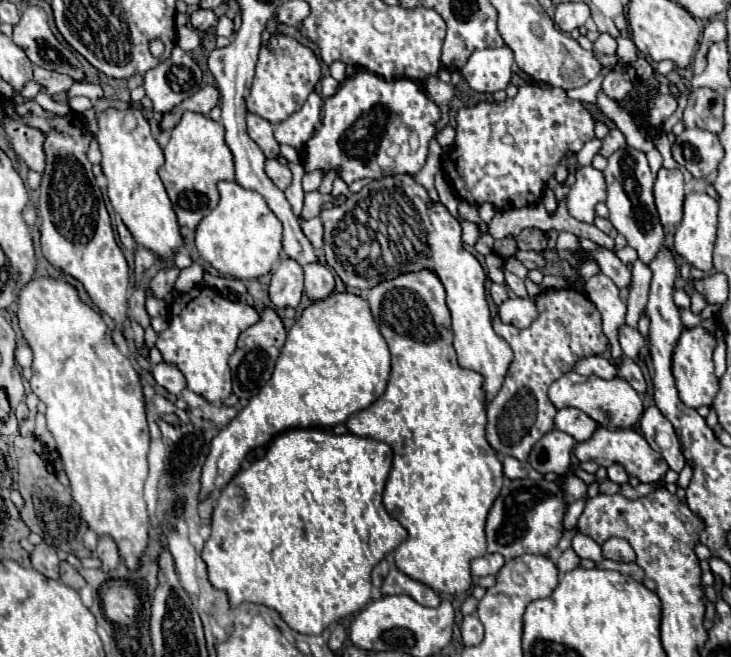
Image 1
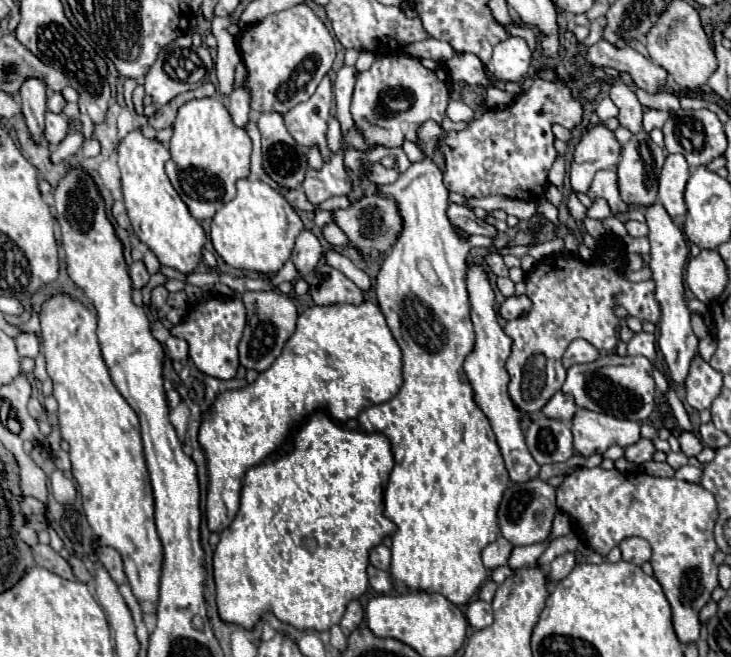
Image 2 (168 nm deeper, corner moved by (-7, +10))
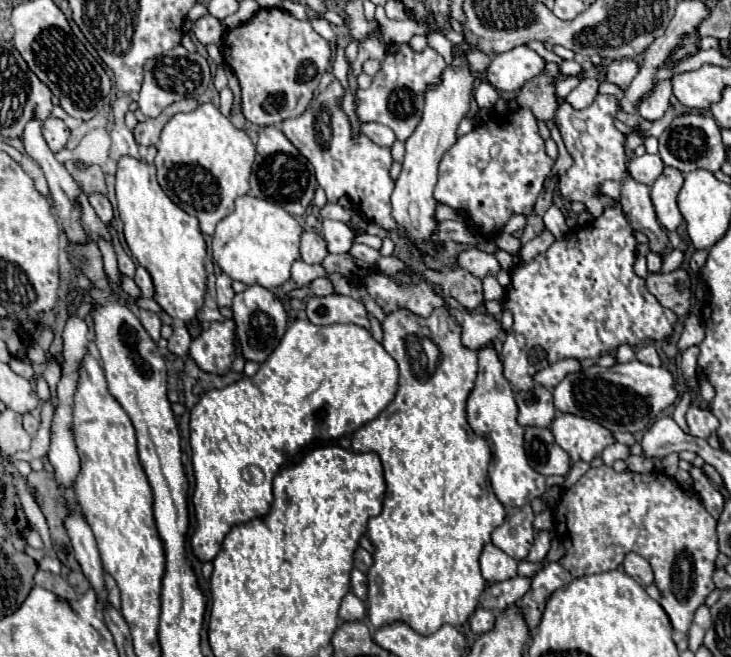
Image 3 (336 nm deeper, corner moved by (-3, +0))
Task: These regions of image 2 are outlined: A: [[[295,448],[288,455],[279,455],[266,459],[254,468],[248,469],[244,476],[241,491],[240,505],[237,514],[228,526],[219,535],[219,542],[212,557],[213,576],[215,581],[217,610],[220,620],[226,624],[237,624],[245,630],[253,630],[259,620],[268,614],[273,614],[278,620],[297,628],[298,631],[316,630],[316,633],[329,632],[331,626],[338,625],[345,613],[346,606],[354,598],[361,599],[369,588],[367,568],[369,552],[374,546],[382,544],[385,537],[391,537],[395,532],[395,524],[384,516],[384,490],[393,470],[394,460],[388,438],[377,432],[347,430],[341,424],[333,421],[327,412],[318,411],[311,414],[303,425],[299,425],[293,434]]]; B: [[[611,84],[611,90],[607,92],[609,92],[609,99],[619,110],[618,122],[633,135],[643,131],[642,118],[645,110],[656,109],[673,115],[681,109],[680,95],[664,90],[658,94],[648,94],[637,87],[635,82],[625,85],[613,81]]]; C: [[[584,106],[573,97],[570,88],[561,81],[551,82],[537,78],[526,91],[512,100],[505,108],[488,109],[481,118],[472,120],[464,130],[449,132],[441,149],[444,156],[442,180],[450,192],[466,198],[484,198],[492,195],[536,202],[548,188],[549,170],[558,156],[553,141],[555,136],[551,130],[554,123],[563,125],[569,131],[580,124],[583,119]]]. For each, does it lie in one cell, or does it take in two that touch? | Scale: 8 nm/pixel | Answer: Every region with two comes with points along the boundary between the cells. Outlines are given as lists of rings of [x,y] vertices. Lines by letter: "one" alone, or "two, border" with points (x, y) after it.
A: one
B: two, border (628, 85), (637, 97), (645, 109)
C: one

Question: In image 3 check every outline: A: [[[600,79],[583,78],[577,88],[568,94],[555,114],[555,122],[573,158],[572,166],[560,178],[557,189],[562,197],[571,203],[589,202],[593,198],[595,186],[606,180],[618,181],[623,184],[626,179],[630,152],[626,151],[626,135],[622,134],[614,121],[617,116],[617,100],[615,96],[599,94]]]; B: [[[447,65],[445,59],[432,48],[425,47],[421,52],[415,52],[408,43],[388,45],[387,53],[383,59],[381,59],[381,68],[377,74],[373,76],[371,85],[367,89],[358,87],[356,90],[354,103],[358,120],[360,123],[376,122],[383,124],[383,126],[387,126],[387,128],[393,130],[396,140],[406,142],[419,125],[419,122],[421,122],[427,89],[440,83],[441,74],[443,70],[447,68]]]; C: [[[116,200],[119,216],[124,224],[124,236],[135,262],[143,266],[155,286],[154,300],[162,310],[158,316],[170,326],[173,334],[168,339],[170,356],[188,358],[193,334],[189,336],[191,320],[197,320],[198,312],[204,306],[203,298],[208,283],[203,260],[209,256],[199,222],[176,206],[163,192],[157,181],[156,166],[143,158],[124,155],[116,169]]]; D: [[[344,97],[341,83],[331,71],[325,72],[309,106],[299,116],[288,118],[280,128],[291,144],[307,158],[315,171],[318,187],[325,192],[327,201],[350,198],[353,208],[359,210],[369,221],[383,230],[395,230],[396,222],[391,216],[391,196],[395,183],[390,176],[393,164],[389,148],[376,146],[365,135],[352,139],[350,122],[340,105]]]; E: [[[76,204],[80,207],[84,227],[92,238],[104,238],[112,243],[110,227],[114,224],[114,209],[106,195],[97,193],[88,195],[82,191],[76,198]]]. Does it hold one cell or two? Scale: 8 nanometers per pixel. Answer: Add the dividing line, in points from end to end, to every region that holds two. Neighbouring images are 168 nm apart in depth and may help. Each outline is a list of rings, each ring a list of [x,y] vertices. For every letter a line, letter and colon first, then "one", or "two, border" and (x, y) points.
A: two, border (599, 95), (583, 109), (575, 109), (568, 102), (564, 101)
B: one
C: two, border (163, 311), (174, 320), (188, 326)
D: one
E: two, border (89, 195), (88, 202), (96, 215), (110, 226)

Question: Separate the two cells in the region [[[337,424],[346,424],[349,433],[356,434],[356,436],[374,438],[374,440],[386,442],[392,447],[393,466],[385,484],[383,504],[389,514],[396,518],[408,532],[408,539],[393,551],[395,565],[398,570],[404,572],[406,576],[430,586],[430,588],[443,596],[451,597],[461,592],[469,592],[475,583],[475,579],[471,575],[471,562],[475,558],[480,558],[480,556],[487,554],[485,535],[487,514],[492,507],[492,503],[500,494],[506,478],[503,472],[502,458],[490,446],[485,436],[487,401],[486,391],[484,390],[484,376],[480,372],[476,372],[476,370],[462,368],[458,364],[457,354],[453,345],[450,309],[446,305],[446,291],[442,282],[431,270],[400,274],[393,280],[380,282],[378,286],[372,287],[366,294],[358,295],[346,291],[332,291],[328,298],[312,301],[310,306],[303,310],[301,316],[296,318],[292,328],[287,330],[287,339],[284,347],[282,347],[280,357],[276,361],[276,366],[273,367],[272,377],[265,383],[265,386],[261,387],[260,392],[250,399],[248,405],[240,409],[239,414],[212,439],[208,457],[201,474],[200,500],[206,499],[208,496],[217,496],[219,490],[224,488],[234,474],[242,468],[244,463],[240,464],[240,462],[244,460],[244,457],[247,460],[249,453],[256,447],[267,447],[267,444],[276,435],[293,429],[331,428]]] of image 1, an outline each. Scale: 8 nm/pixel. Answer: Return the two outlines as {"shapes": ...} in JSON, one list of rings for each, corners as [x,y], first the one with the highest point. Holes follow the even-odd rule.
{"shapes":[[[[431,270],[400,274],[393,280],[380,282],[364,297],[388,346],[391,369],[382,395],[364,410],[351,414],[345,424],[349,433],[374,438],[392,447],[393,466],[385,484],[383,504],[408,532],[408,539],[393,551],[395,565],[400,572],[430,586],[440,595],[451,597],[469,592],[475,583],[471,562],[487,554],[487,514],[506,479],[502,458],[485,436],[484,376],[458,364],[446,291]]],[[[332,291],[332,294],[328,296],[328,298],[324,298],[319,301],[312,301],[308,308],[303,310],[300,317],[296,318],[296,322],[292,328],[287,330],[287,339],[284,343],[284,347],[282,347],[282,351],[280,357],[278,357],[276,361],[276,366],[273,367],[272,377],[265,383],[265,386],[261,387],[260,392],[254,398],[250,399],[248,405],[243,409],[239,410],[239,414],[229,422],[225,428],[218,432],[218,435],[212,439],[212,443],[210,443],[208,457],[206,458],[206,462],[204,464],[202,474],[201,474],[201,492],[199,494],[200,500],[206,499],[208,496],[217,496],[219,490],[224,488],[230,479],[238,472],[239,469],[242,468],[244,463],[241,463],[242,460],[247,460],[249,453],[255,449],[256,447],[267,447],[267,444],[270,443],[271,439],[276,435],[293,429],[307,429],[314,427],[321,428],[331,428],[336,426],[337,424],[345,424],[350,418],[351,414],[358,412],[360,410],[364,410],[364,408],[370,406],[372,402],[376,401],[376,399],[382,395],[384,390],[386,390],[386,386],[389,379],[391,369],[391,354],[389,352],[388,346],[384,341],[384,336],[382,336],[380,329],[378,328],[376,321],[374,321],[374,317],[372,316],[372,311],[370,309],[370,305],[368,304],[367,299],[365,299],[364,294],[358,295],[352,292],[335,292]]]]}

